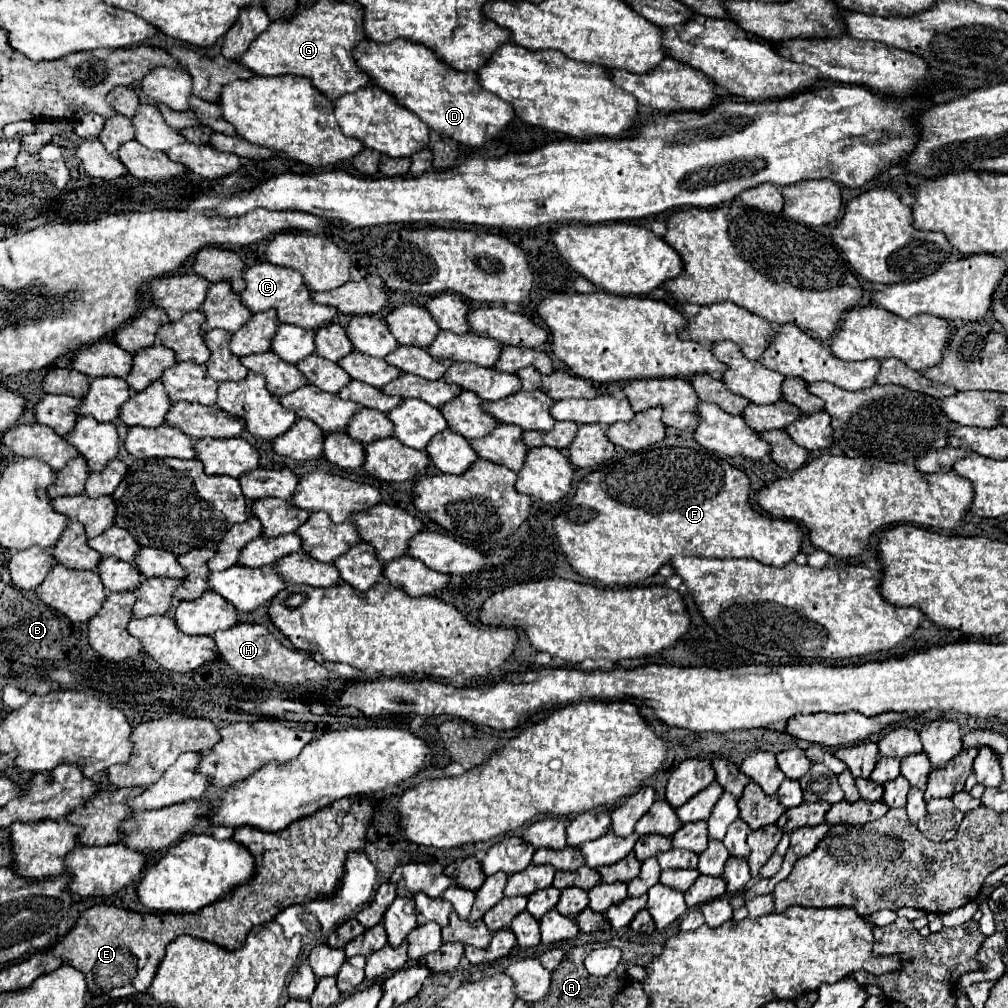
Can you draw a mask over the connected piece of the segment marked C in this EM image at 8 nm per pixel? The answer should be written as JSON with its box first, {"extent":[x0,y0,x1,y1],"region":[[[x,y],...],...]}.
{"extent":[239,262,337,330],"region":[[[259,262],[255,266],[249,266],[243,270],[243,280],[245,280],[245,290],[239,294],[241,302],[251,310],[251,312],[263,312],[263,310],[275,310],[277,318],[283,324],[293,324],[299,328],[307,330],[317,330],[323,324],[329,324],[333,316],[337,314],[335,308],[331,306],[321,306],[311,300],[311,292],[303,284],[303,278],[297,270],[291,268],[281,268],[269,262]]]}

